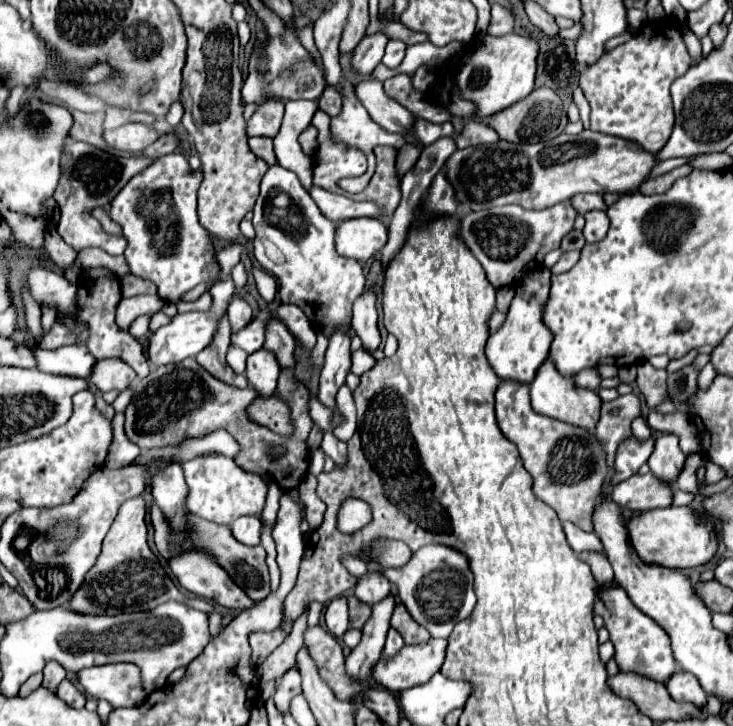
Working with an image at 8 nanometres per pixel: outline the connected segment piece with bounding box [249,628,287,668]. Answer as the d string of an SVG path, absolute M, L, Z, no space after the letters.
M275 628L271 632L261 632L255 630L249 634L249 646L251 646L251 666L257 668L259 664L263 664L263 660L287 638L287 632L283 632L281 628Z

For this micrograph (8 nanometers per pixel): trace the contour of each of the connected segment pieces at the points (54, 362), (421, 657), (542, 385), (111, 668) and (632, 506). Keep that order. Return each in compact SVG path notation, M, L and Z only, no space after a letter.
M63 346L57 350L33 348L33 352L37 358L37 370L43 370L47 374L89 378L97 362L97 358L81 346Z
M431 638L425 644L405 646L395 658L385 660L383 656L383 660L379 660L373 680L391 692L401 692L417 684L425 684L443 666L445 652L447 640L443 638Z
M549 360L543 362L543 368L539 368L535 380L531 382L531 404L533 404L533 410L541 416L549 416L553 420L559 420L559 422L565 422L589 432L597 428L599 416L601 416L601 398L597 396L597 392L577 388L573 380L561 376Z
M105 664L77 672L83 690L97 698L107 700L113 708L133 708L143 704L147 692L141 682L141 670L135 664Z
M651 472L645 476L631 476L623 482L619 482L611 498L633 512L645 512L645 510L655 510L655 508L667 508L673 504L673 488L675 482L663 482Z

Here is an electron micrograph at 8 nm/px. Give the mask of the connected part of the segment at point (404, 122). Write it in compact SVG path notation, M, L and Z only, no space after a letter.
M367 78L367 80L359 82L355 86L355 96L365 106L365 110L373 118L373 122L377 122L385 130L395 130L395 132L403 134L407 142L417 144L417 140L413 140L407 134L413 120L415 120L415 116L407 108L403 108L401 104L391 100L383 92L383 86L381 86L381 82L377 78Z

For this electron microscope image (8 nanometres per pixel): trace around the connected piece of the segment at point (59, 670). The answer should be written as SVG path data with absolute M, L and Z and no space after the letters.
M51 660L51 662L47 662L45 668L43 668L43 686L45 686L47 690L55 690L65 676L67 676L65 668L59 666L55 660Z

